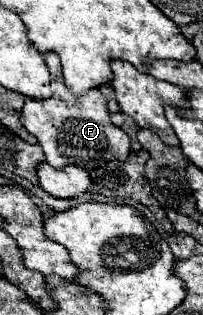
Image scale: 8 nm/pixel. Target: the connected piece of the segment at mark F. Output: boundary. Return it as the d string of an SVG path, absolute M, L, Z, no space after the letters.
M89 88L83 96L71 94L71 98L65 100L57 96L45 100L25 98L25 106L21 110L21 124L39 140L45 152L45 160L53 168L63 168L67 164L95 168L95 164L109 162L113 158L125 160L131 152L129 136L109 120L105 96L97 88Z

